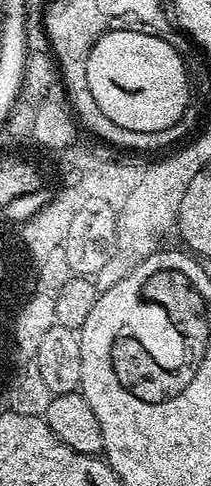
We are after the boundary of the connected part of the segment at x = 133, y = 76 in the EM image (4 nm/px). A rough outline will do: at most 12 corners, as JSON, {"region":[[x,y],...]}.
{"region":[[111,29],[86,88],[116,125],[161,133],[190,99],[183,56]]}

